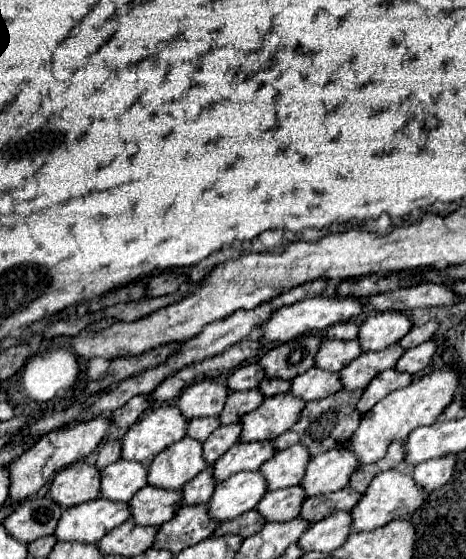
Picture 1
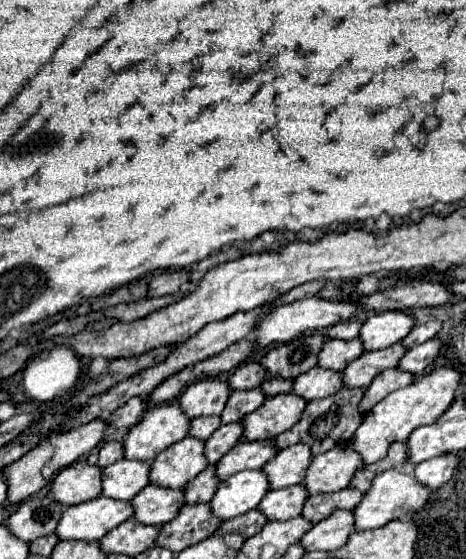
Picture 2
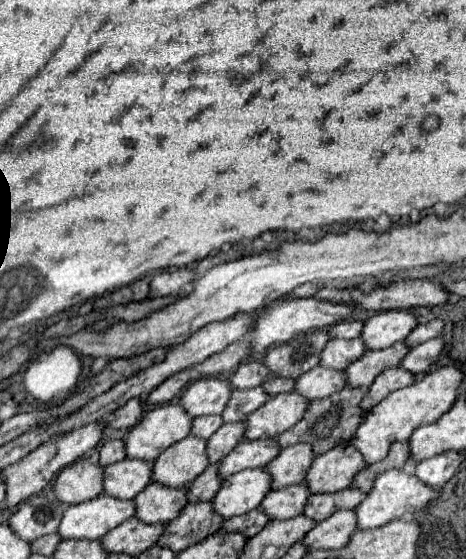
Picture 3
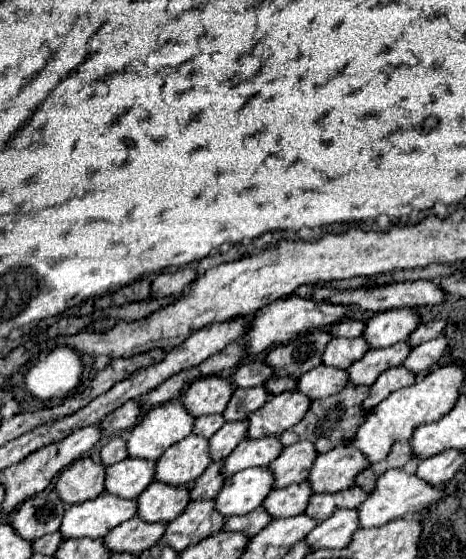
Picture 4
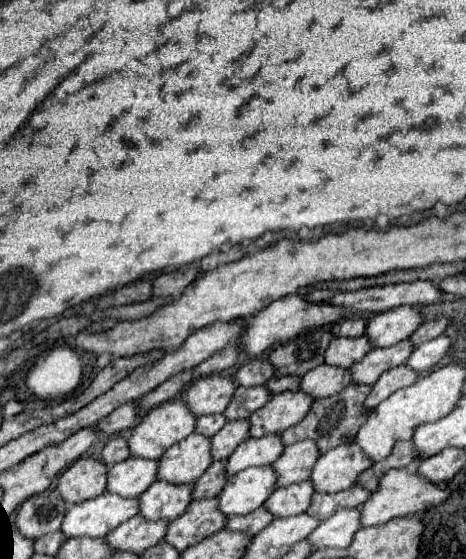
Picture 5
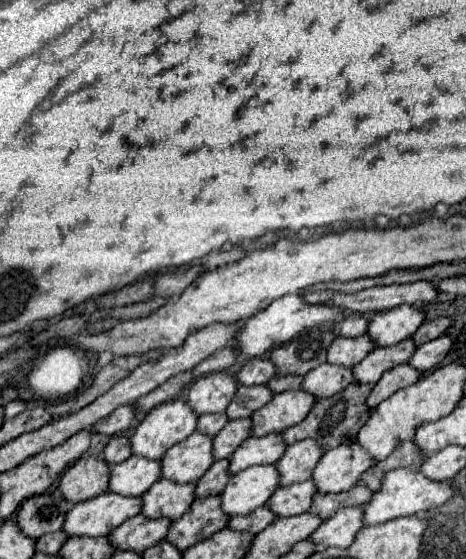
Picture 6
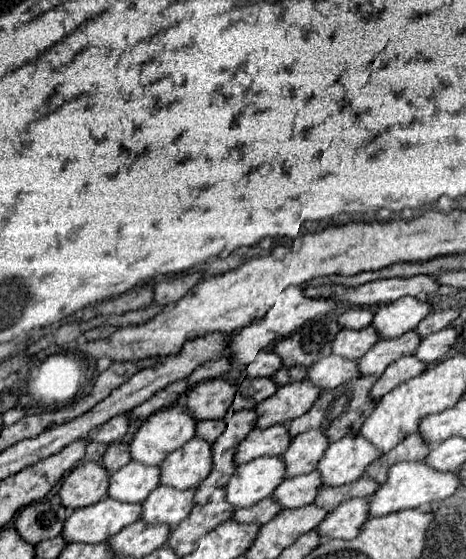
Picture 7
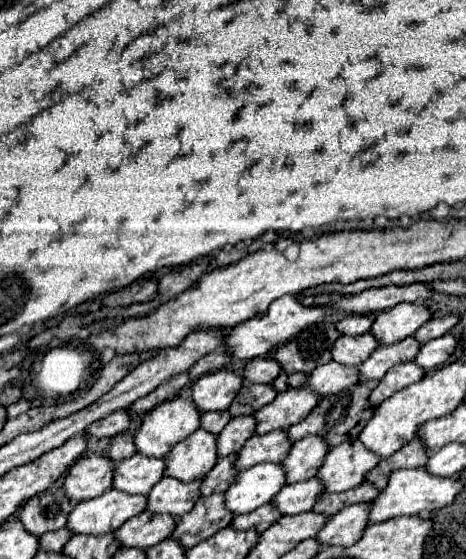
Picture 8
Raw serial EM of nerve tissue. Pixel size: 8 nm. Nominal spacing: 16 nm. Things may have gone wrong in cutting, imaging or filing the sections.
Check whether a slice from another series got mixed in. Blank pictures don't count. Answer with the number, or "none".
none

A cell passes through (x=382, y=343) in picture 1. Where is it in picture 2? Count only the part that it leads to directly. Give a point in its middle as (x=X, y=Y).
(x=389, y=328)

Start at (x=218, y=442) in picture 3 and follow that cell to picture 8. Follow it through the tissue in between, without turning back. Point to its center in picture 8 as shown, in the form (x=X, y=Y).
(x=236, y=433)

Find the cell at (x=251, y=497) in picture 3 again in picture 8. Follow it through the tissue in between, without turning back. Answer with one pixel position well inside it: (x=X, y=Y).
(x=254, y=487)

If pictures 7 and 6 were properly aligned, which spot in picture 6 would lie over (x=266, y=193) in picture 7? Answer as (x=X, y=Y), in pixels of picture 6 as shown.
(x=269, y=186)

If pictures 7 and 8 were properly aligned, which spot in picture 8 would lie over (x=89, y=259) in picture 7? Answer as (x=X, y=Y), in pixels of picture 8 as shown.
(x=92, y=252)

